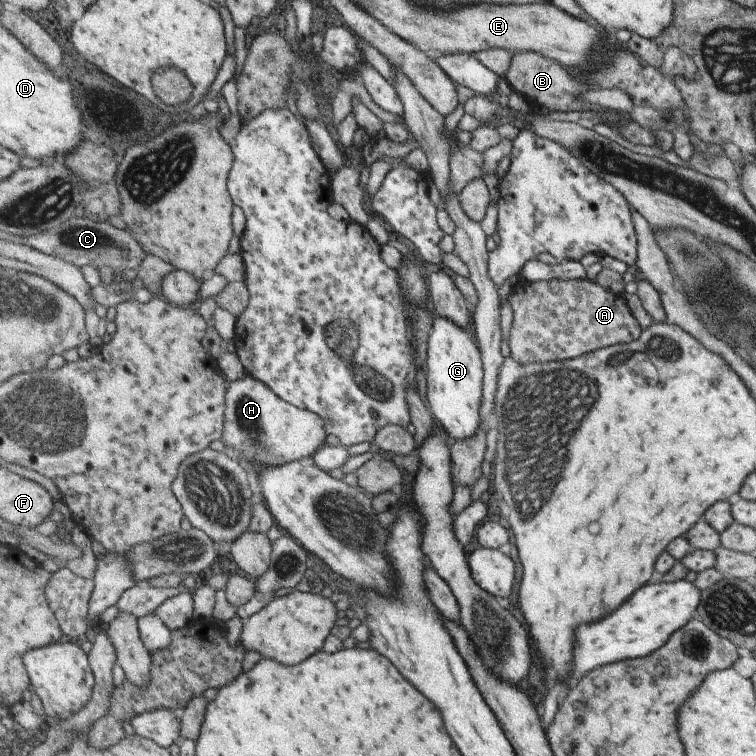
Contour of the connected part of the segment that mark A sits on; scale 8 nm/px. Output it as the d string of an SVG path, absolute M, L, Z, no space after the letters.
M519 279L513 285L509 298L513 308L514 321L508 338L511 356L523 364L563 361L579 358L583 354L619 343L639 340L641 330L637 318L631 314L623 295L615 294L592 280L551 280L551 282L526 282Z

